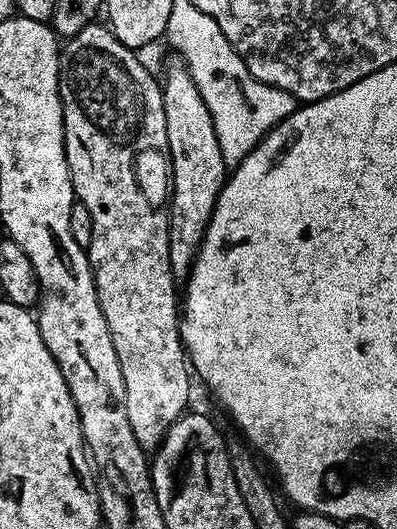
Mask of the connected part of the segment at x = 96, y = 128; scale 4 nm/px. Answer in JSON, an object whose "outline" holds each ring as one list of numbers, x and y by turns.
{"outline":[[95,23,84,27,84,31,80,31,76,36,69,38,61,46,60,56,62,59,62,72,58,75,58,86,60,87,60,99,62,100,62,118,64,119,64,151,68,159,68,171,72,179,72,187,74,188,74,196,77,200,84,203,84,207,88,207,88,215,92,215,92,243,88,250,90,258,90,269,94,273,94,286,98,292,98,306,100,311,104,311,104,319,108,323,108,331,112,335,112,347,116,347,116,359,120,359,120,375,124,375,124,395,128,399,128,423,132,423,132,435,136,435,136,443,140,443,140,447,147,451,157,450,162,441,166,438,167,431,172,427,172,423,176,423,182,417,182,414,187,412,190,401,190,377,192,381,192,370,190,362,186,355,186,349,182,345,182,333,178,330,178,322,180,320,180,293,174,290,176,278,172,270,170,270,170,256,168,255,168,223,170,222,170,214,168,212,168,194,172,184,170,179,170,148,168,147,168,135,166,134,166,116,164,115,164,103,162,102,162,86,159,78,153,77,148,70,142,66,142,61,138,58,139,54,135,50,120,43,120,39,116,37,112,29,105,24]]}

